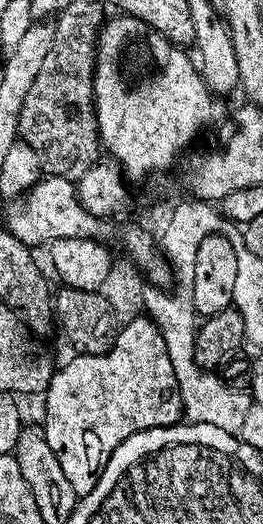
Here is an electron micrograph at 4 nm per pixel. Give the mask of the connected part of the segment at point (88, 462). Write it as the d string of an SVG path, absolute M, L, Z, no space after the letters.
M147 315L131 318L132 377L120 373L124 365L116 356L119 344L111 345L102 355L82 353L73 356L69 365L55 370L51 385L43 394L46 443L62 467L62 475L74 487L77 498L85 497L100 478L100 470L110 455L130 435L145 429L162 429L181 420L184 404L176 388L174 367L166 355L166 339Z

